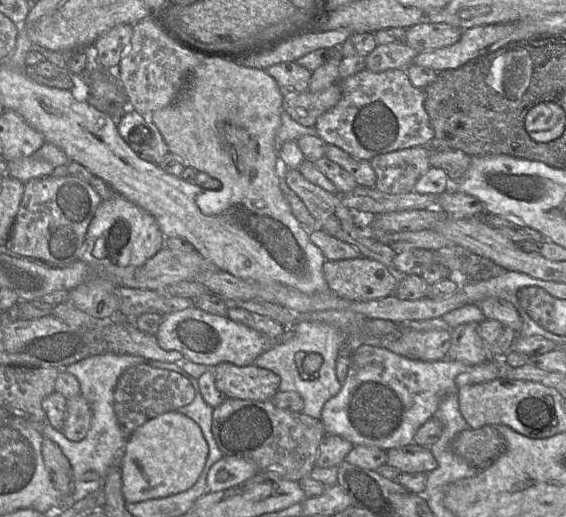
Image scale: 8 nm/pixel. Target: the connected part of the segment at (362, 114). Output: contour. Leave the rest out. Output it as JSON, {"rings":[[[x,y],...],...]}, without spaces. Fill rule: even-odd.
{"rings":[[[363,69],[337,84],[341,89],[341,99],[332,109],[320,115],[314,126],[317,135],[326,144],[337,146],[356,159],[367,161],[393,151],[430,146],[434,130],[424,107],[424,91],[411,85],[404,69],[383,72]]]}

